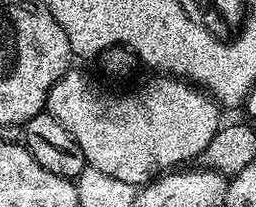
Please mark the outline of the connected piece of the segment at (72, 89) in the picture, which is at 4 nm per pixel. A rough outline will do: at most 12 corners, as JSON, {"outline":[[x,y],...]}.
{"outline":[[78,67],[50,113],[87,166],[137,187],[193,162],[220,106],[154,75],[113,93]]}

